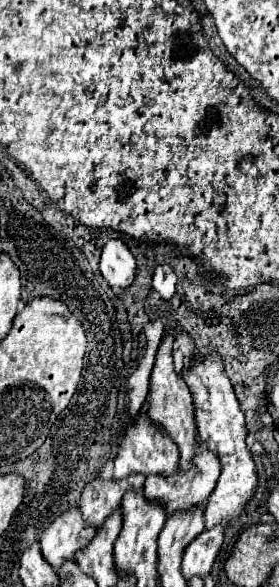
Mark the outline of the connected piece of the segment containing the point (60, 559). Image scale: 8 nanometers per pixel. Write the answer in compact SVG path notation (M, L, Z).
M79 509L65 511L43 531L41 537L43 557L55 571L59 571L65 561L69 559L75 561L75 553L81 551L81 547L87 547L93 535L95 529L85 525Z

